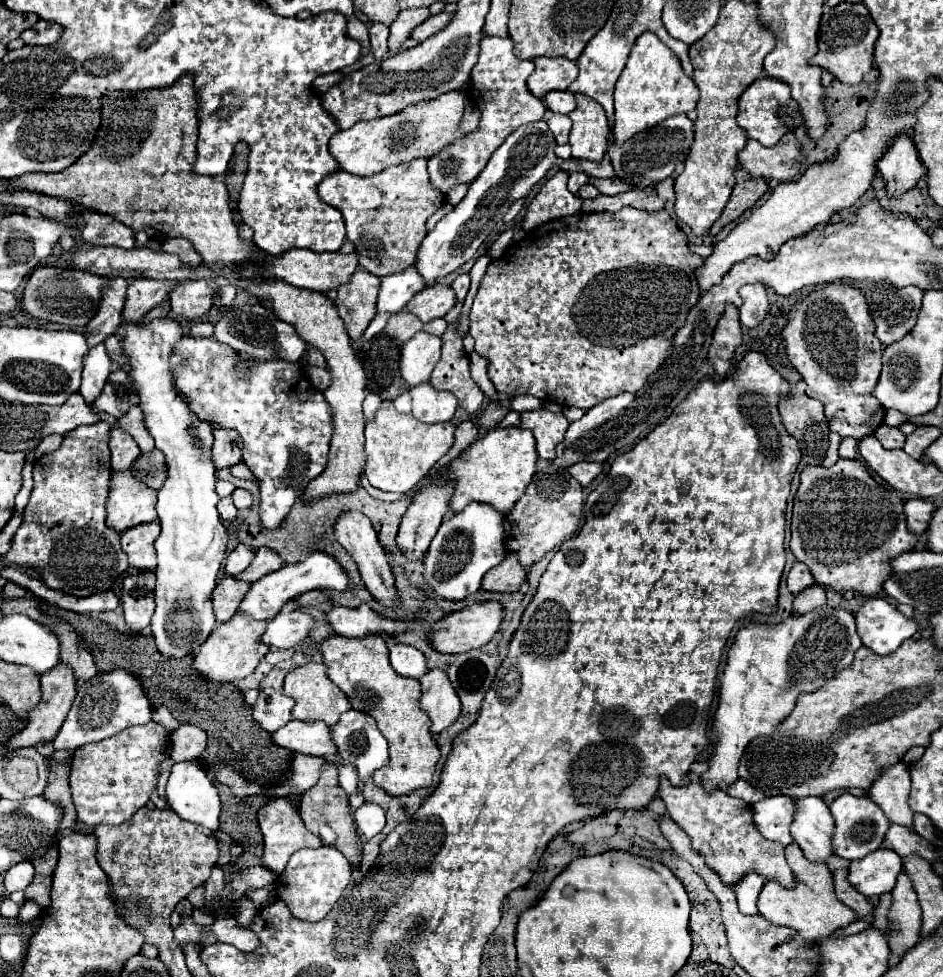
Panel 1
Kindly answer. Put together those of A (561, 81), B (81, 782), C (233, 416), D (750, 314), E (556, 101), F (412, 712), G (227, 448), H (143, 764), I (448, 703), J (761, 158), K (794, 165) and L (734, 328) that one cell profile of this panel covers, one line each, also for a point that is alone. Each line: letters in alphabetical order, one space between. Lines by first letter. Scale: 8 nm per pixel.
A
B H
C
D
E
F
G
I
J K
L

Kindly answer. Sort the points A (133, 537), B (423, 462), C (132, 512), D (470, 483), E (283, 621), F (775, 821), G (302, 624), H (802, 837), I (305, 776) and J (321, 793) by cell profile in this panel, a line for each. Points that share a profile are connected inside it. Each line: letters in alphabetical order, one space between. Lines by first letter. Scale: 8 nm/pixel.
A
B
C
D
E G
F
H
I
J

